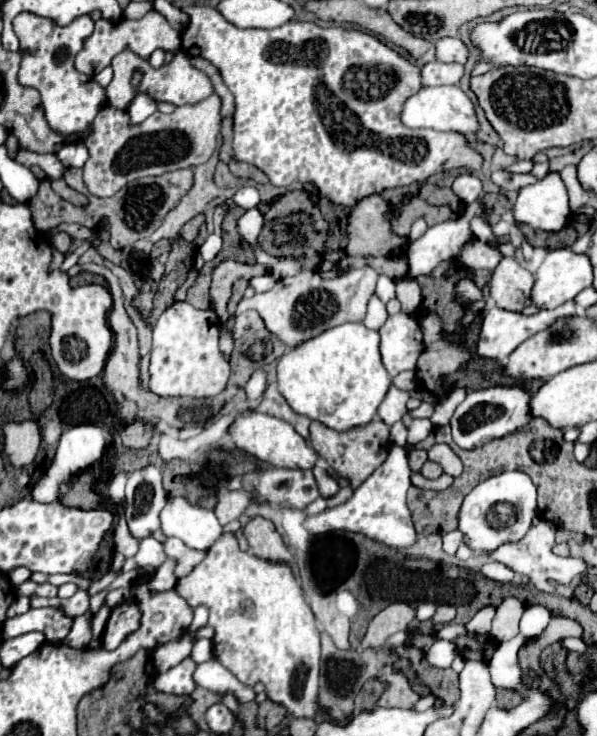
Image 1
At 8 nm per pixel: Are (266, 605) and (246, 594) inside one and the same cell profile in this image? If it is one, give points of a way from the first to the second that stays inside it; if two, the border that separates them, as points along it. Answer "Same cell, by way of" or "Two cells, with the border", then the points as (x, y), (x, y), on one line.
Same cell, by way of (256, 595)

